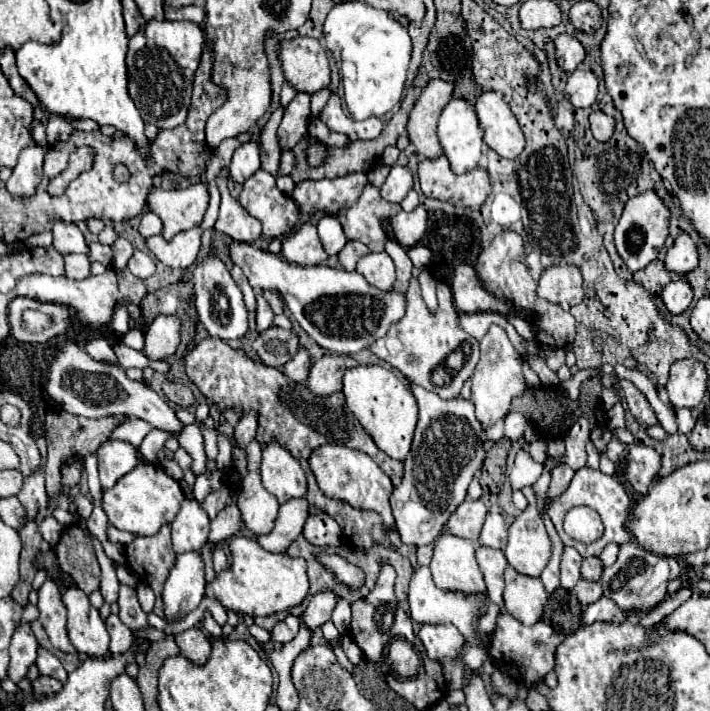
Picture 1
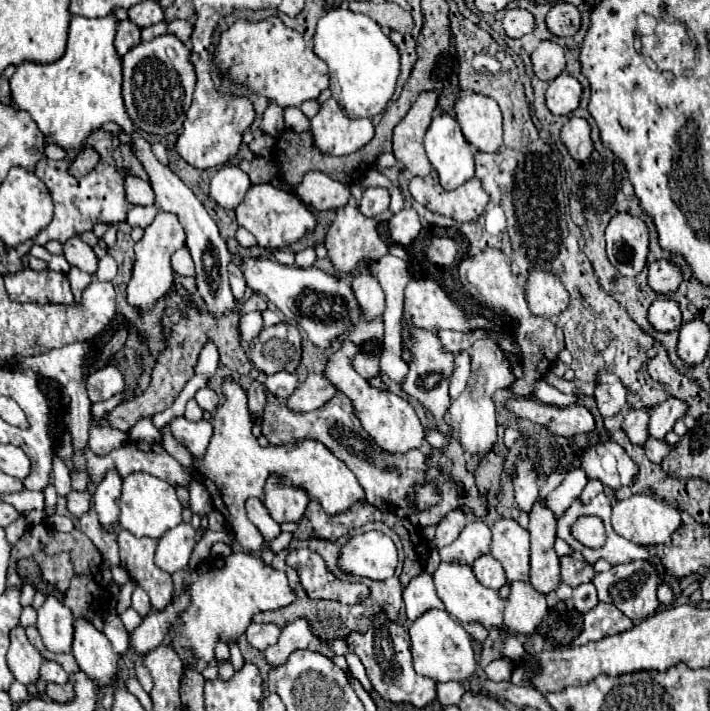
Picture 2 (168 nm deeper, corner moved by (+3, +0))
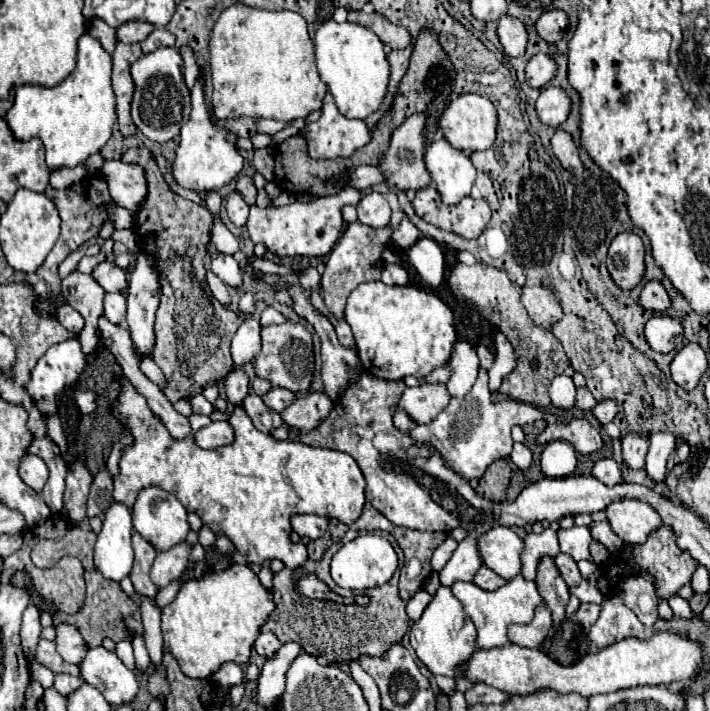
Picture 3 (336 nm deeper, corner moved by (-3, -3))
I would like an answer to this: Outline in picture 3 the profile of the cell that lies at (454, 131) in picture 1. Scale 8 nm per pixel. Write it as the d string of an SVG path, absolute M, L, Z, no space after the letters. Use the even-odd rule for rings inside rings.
M440 138L428 146L424 164L446 206L458 204L470 194L470 188L476 180L476 170L466 152L452 148Z

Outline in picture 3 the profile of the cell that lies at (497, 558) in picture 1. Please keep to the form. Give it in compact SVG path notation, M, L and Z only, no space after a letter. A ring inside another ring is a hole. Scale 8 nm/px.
M480 566L480 570L478 570L476 576L474 576L474 584L480 586L482 590L496 590L496 588L500 588L502 584L506 584L506 580L502 580L496 572L490 572L490 568Z

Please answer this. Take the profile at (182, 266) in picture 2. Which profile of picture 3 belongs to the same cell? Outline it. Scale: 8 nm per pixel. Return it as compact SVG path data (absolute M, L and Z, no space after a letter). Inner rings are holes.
M206 264L206 268L208 268L208 286L210 286L212 294L214 294L222 304L230 304L230 300L232 300L230 288L228 288L218 276L214 276L214 272L210 272L210 264Z

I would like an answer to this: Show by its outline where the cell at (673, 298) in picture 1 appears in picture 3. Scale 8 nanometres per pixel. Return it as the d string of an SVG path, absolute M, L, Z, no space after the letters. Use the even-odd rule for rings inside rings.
M654 314L644 328L644 338L648 342L648 346L654 352L660 354L668 354L672 350L678 348L678 344L682 344L684 336L682 336L682 324L678 324L678 320L664 316L664 314Z

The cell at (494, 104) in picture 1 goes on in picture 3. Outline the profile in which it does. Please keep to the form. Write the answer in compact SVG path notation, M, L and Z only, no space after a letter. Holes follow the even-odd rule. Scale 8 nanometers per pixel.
M460 94L444 108L444 112L438 118L438 128L444 134L444 138L456 150L462 152L476 152L490 148L496 140L496 124L498 124L498 116L494 104L490 104L490 100L480 94Z

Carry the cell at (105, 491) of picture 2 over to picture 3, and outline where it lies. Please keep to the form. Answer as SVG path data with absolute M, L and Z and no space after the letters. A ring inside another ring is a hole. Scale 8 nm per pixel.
M112 504L104 514L104 524L94 546L96 568L104 578L120 582L132 570L134 552L130 546L132 516L124 504Z

